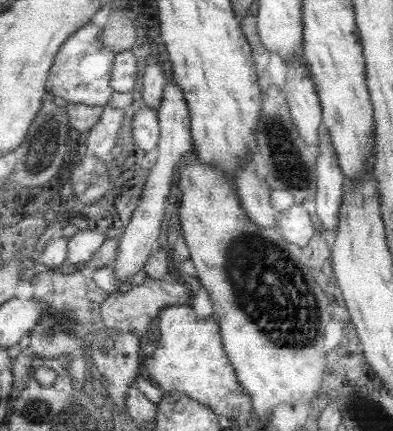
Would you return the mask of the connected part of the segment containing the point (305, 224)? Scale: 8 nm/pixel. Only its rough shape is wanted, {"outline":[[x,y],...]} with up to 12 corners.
{"outline":[[296,204],[279,215],[278,232],[303,248],[315,232],[305,208]]}

